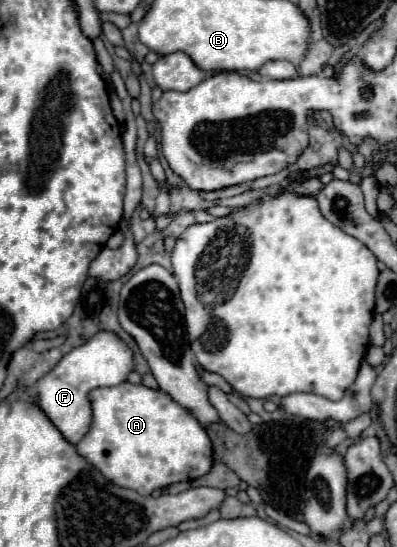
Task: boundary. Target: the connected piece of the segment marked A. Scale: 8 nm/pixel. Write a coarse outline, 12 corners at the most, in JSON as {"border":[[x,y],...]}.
{"border":[[93,389],[77,453],[147,497],[211,471],[199,421],[163,391]]}

